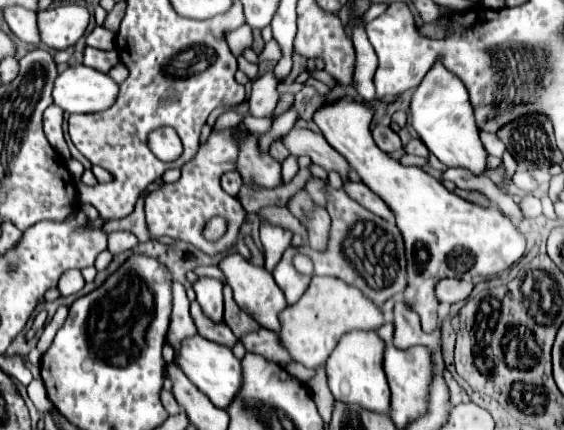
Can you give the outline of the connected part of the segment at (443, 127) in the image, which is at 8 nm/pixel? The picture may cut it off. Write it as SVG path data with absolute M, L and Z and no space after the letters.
M437 61L415 89L411 99L411 119L417 135L427 149L447 167L463 167L473 175L487 171L487 151L479 139L479 129L473 119L473 107L469 95L459 77L449 73L441 61Z

